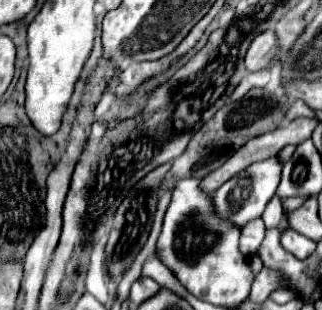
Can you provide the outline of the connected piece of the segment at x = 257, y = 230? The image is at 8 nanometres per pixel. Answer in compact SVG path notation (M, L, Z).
M255 218L255 220L249 220L243 230L241 230L241 252L245 256L253 256L261 244L265 236L265 226L263 226L263 220L261 218Z

